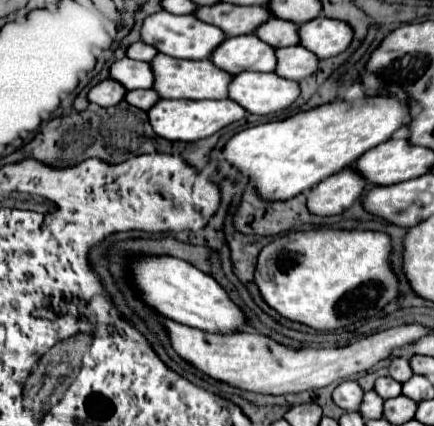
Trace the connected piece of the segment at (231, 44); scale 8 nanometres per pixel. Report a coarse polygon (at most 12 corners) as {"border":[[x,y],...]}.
{"border":[[254,34],[226,38],[212,54],[228,74],[274,72],[274,48]]}

